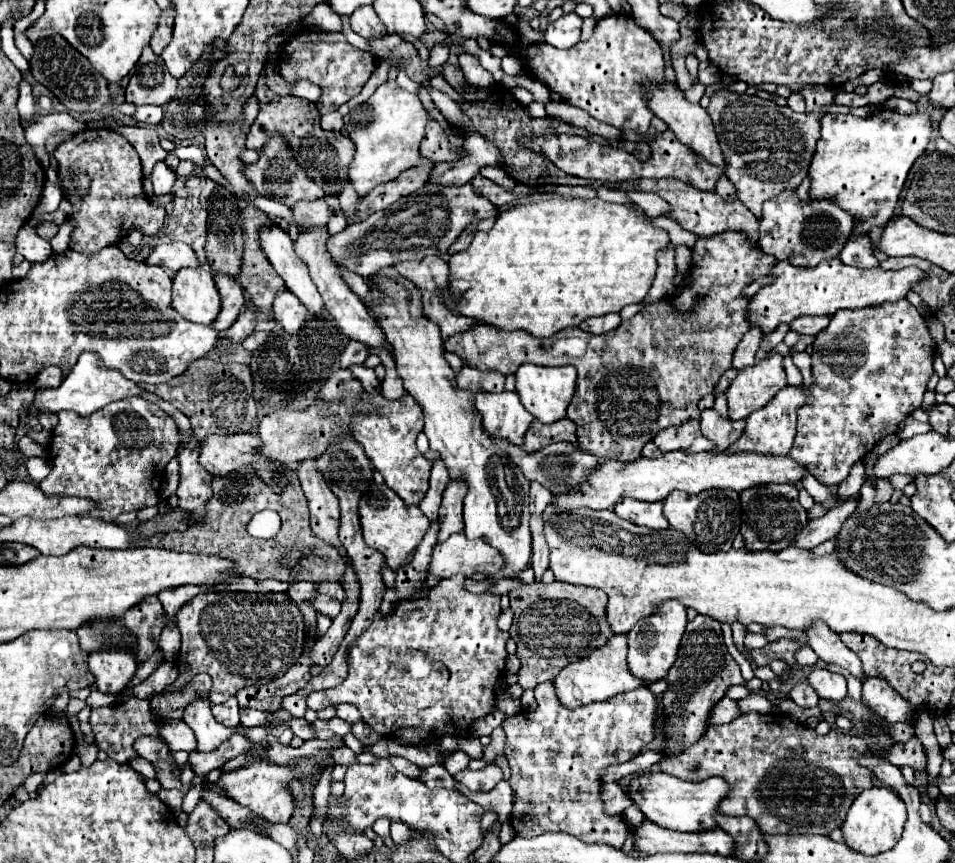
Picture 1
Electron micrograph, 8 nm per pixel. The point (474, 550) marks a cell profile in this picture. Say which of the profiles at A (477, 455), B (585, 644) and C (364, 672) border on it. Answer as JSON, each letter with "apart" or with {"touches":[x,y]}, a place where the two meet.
{"A":{"touches":[488,545]},"B":"apart","C":{"touches":[456,573]}}

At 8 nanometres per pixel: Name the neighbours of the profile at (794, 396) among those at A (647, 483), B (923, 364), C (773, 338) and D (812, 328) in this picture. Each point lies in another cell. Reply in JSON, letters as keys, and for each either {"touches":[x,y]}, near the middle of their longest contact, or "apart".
{"A":{"touches":[756,452]},"B":{"touches":[797,417]},"C":"apart","D":"apart"}

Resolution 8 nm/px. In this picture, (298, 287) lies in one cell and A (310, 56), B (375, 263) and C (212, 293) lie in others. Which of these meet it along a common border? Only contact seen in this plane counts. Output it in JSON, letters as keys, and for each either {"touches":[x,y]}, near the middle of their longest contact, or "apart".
{"A":"apart","B":"apart","C":"apart"}

